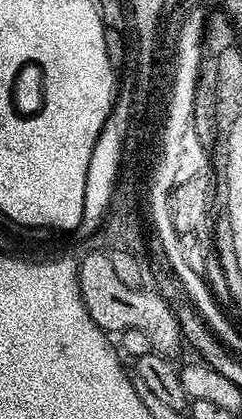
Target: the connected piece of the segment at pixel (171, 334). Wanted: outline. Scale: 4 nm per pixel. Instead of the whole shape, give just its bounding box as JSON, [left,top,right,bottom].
[77,251,182,356]

